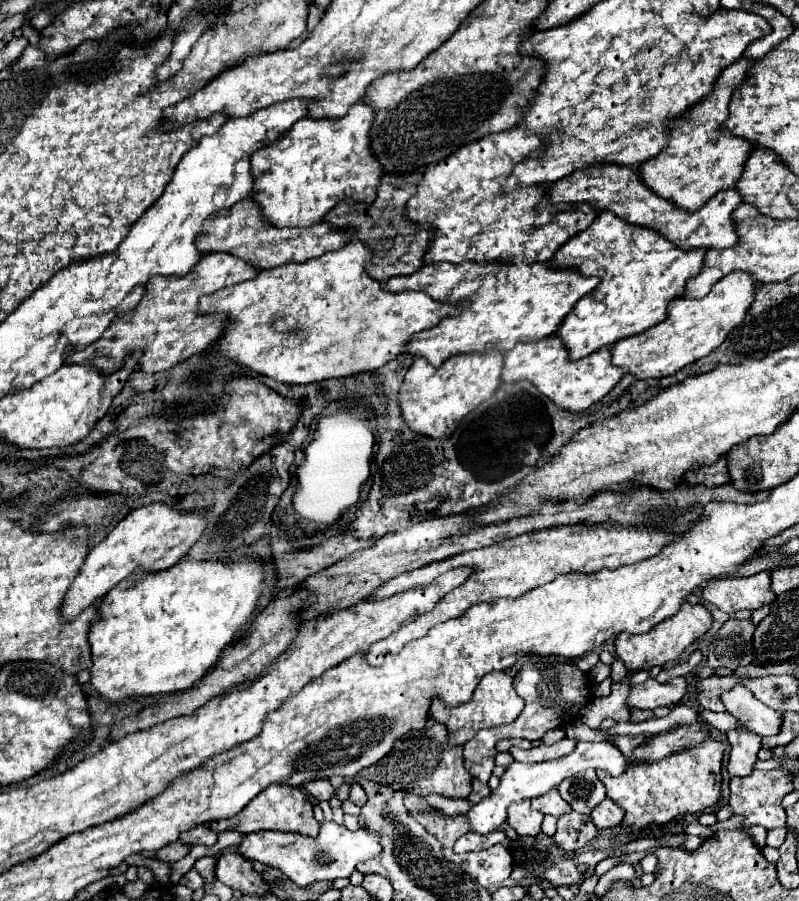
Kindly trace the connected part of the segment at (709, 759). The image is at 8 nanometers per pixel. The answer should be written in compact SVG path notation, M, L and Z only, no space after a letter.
M641 733L641 735L611 735L607 739L617 749L621 749L621 753L629 761L625 773L621 773L615 779L611 779L607 773L603 773L603 777L599 775L599 779L607 787L607 795L625 811L623 825L631 825L637 829L647 827L651 823L661 825L685 813L699 813L715 805L721 793L721 761L725 747L709 735L695 747L671 753L655 763L635 761L633 751L651 737L653 735L649 733Z

